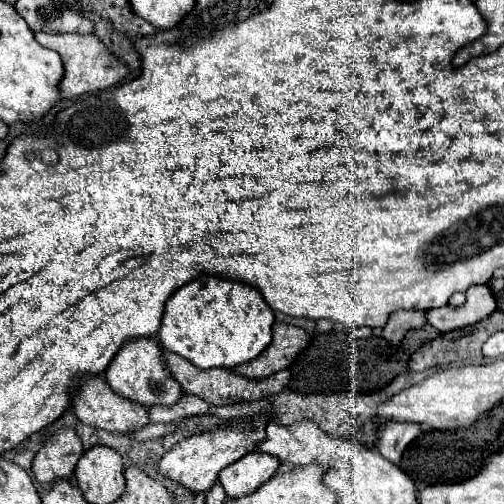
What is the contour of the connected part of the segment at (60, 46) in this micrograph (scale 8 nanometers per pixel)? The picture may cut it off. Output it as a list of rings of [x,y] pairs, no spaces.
[[[35,33],[37,43],[41,43],[43,47],[49,47],[53,51],[57,51],[63,57],[63,65],[65,65],[65,77],[59,85],[61,95],[71,99],[83,93],[93,93],[93,91],[101,91],[107,89],[115,83],[119,83],[127,73],[129,67],[125,63],[121,63],[103,43],[97,35],[49,35],[49,33]]]

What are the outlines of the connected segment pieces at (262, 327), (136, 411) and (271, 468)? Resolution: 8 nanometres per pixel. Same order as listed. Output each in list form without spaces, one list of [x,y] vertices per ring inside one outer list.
[[[201,275],[179,287],[169,301],[159,327],[159,343],[201,369],[237,367],[257,357],[273,337],[273,311],[263,295],[245,283]]]
[[[103,377],[81,379],[79,391],[73,395],[73,413],[85,425],[99,427],[99,429],[105,429],[105,431],[111,431],[111,433],[139,431],[139,429],[143,429],[143,427],[147,427],[151,423],[147,407],[143,407],[143,405],[139,405],[135,401],[129,401],[129,399],[117,395],[115,391],[111,391],[111,387],[105,383]]]
[[[251,451],[249,455],[243,455],[239,461],[227,465],[219,473],[219,481],[225,487],[225,493],[233,499],[245,497],[253,491],[257,491],[265,481],[269,481],[277,469],[279,459],[275,455],[263,453],[263,451]]]

